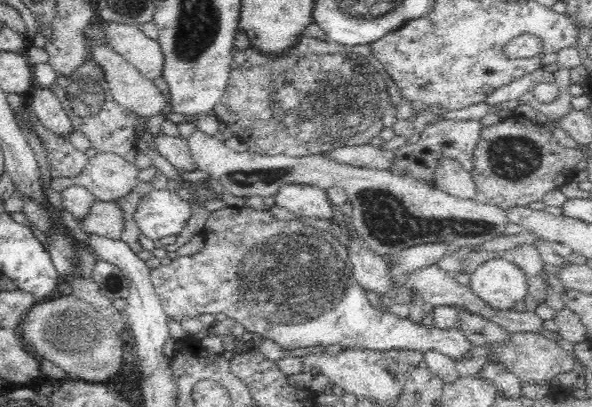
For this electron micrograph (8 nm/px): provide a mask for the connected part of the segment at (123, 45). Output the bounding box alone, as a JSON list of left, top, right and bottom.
[104,22,164,80]

